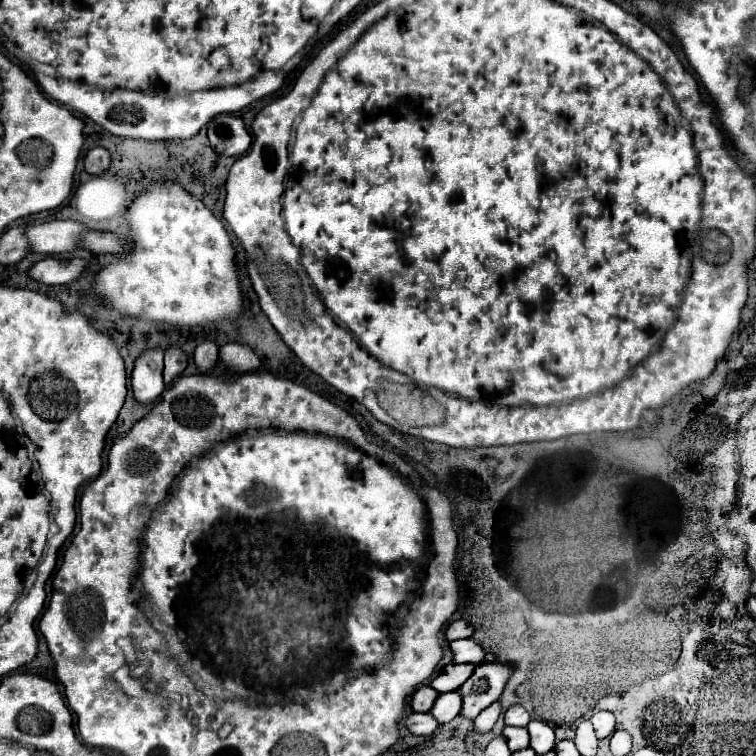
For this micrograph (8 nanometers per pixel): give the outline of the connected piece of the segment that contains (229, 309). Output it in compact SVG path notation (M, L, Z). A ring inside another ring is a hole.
M154 185L132 201L126 221L134 237L132 251L122 255L120 261L102 267L94 283L96 293L100 293L114 309L136 319L148 319L164 328L173 329L192 329L218 323L222 319L234 319L242 313L242 297L230 237L224 225L210 213L210 209L204 207L202 201L178 185Z

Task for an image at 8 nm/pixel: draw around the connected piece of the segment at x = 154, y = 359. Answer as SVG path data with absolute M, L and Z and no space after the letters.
M160 347L144 351L136 361L132 369L132 391L134 399L138 403L152 403L164 389L162 381L162 357L164 351Z

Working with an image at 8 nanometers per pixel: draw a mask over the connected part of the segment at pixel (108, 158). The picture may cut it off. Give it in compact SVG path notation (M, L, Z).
M94 147L86 153L84 167L90 175L102 175L112 163L112 155L104 147Z

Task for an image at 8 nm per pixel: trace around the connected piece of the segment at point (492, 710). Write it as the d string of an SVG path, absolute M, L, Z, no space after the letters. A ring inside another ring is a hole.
M496 701L496 703L492 703L488 709L484 709L484 713L480 713L480 717L474 719L476 731L478 731L478 733L486 733L486 731L490 731L490 729L494 727L494 723L496 723L496 719L498 719L500 713L502 713L502 705L500 705L500 701Z

